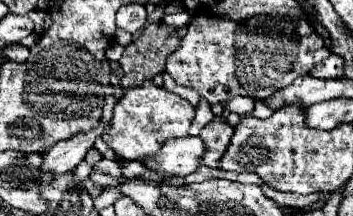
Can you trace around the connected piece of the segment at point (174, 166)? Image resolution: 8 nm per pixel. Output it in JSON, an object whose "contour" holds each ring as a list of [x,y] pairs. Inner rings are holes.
{"contour":[[[183,137],[181,141],[165,141],[157,157],[145,157],[145,161],[141,163],[149,171],[161,173],[165,177],[173,177],[173,175],[185,177],[201,165],[203,153],[205,153],[205,145],[199,137]]]}

